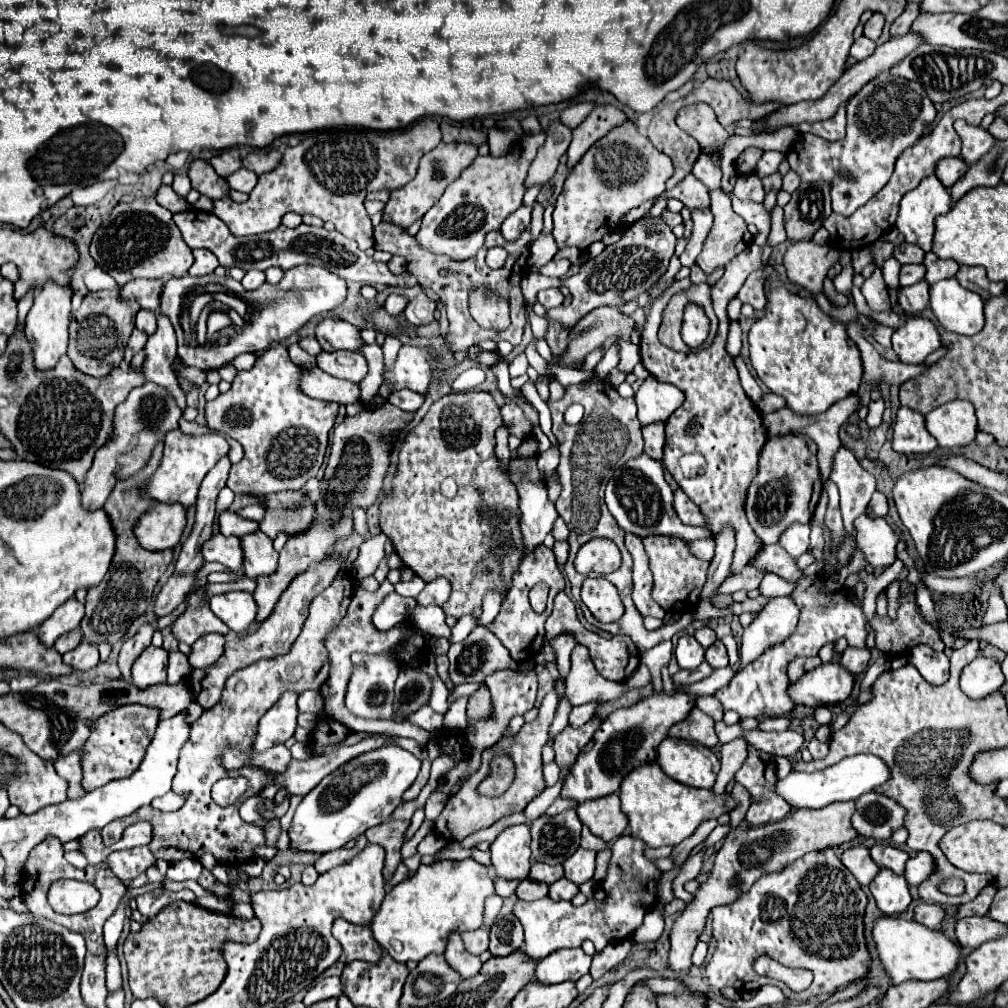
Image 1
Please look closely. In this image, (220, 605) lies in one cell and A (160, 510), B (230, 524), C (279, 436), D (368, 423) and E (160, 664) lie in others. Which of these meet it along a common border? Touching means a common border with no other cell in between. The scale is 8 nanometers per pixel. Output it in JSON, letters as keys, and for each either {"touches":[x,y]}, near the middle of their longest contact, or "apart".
{"A":"apart","B":"apart","C":"apart","D":{"touches":[256,608]},"E":"apart"}

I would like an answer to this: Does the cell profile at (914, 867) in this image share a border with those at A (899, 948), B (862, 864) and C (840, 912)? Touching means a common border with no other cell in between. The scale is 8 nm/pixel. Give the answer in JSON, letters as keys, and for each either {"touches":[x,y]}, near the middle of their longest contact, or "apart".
{"A":"apart","B":"apart","C":"apart"}

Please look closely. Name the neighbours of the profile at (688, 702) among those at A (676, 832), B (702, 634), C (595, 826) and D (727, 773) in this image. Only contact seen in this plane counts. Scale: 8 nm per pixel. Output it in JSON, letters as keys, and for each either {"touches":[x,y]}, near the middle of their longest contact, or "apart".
{"A":{"touches":[632,771]},"B":"apart","C":{"touches":[599,797]},"D":"apart"}

